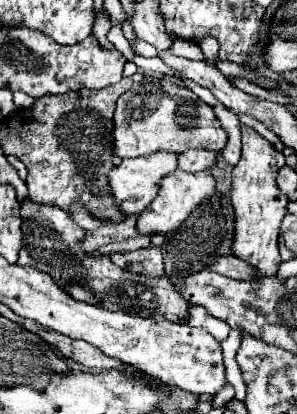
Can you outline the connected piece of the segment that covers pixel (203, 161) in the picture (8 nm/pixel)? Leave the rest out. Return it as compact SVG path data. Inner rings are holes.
M186 151L178 159L178 169L188 171L188 173L204 171L216 161L216 155L218 153L212 153L212 151Z

